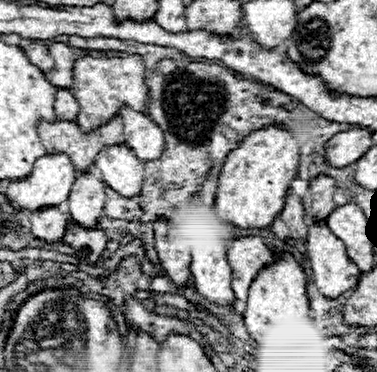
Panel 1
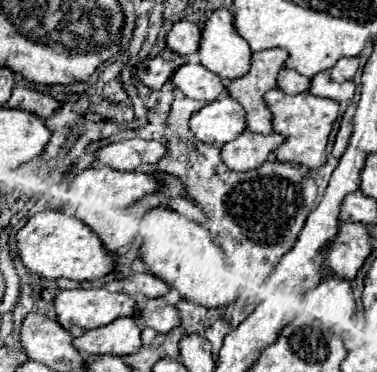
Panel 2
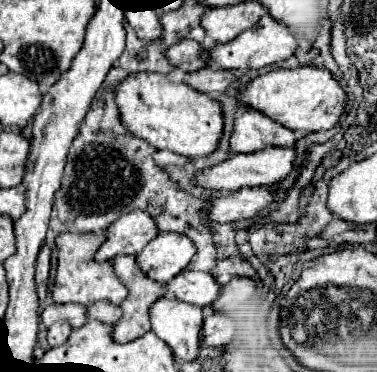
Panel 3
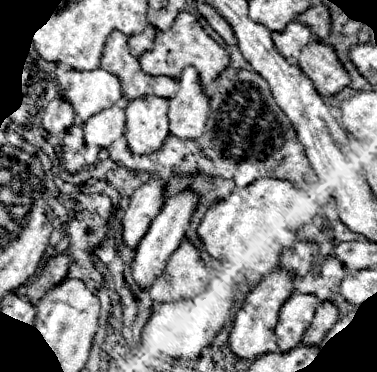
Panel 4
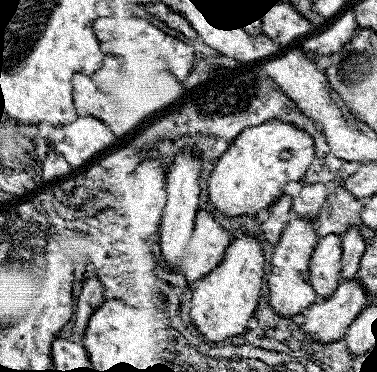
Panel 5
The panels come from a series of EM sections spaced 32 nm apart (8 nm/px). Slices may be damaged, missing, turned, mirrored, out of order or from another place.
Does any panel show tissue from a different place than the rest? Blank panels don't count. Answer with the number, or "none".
none

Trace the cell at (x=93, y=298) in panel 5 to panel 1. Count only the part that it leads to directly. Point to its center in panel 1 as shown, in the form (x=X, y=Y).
(x=145, y=364)

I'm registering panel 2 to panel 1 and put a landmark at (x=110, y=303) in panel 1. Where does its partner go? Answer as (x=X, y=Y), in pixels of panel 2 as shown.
(x=88, y=80)

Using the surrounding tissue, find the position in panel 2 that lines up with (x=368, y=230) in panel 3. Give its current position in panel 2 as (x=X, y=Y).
(x=19, y=99)

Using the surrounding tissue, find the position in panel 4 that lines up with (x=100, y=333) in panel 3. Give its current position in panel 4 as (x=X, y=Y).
(x=129, y=28)

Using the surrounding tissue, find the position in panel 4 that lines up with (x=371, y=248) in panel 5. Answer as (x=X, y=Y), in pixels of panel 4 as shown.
(x=345, y=318)

